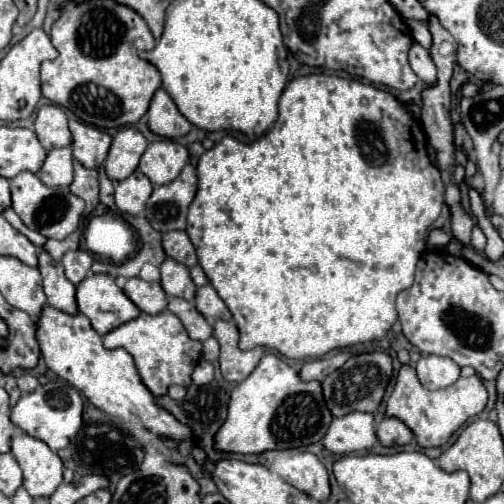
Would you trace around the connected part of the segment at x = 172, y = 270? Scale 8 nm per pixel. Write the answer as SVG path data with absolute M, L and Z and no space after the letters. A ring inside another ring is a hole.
M165 259L161 265L161 285L169 297L181 297L187 301L195 301L195 283L189 275L189 269L175 259Z

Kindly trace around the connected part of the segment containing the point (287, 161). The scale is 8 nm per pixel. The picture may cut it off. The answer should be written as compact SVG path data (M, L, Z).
M311 73L289 81L279 99L279 119L275 125L263 137L251 143L243 143L231 135L225 135L217 145L201 155L197 163L197 177L199 185L197 195L189 207L187 235L197 249L199 263L209 277L209 283L217 289L219 297L233 313L233 321L241 333L239 347L245 351L253 347L269 347L289 359L323 357L333 349L377 341L387 335L391 325L397 321L395 297L399 291L413 285L415 265L425 253L425 237L443 209L445 193L441 173L429 159L427 137L423 133L421 121L413 117L409 103L403 103L389 91L377 89L357 79L325 73Z

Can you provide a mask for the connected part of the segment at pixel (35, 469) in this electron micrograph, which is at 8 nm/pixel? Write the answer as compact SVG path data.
M29 435L13 437L11 455L23 471L23 487L31 497L49 497L63 483L63 461L47 443Z

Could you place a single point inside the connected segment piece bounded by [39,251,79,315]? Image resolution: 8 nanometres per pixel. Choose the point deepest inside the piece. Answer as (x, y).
(60, 292)

